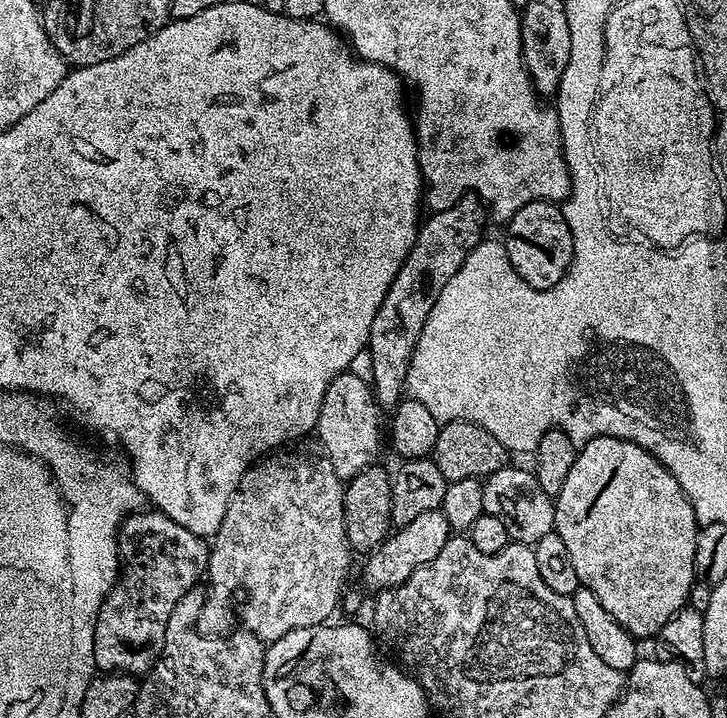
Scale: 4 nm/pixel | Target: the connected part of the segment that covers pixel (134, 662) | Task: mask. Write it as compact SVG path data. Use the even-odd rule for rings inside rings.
M137 510L120 523L118 551L121 569L116 584L98 605L100 613L94 616L92 626L92 662L101 673L119 672L126 676L143 678L152 671L164 649L166 622L174 614L174 606L191 588L201 583L208 567L209 545L205 537L190 534L186 526L178 526L168 515L159 510Z

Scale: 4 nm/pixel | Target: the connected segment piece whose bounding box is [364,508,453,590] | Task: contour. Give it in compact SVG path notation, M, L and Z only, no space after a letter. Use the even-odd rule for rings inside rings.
M439 508L426 510L426 514L414 518L414 522L396 528L388 539L383 540L376 551L365 559L368 560L364 564L365 586L376 588L375 590L397 588L402 582L406 582L406 578L410 578L410 574L414 574L414 570L418 570L423 564L434 562L434 558L442 554L442 546L446 546L446 542L452 535L452 528Z

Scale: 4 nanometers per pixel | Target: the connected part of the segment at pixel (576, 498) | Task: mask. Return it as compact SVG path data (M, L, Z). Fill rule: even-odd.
M599 436L583 444L577 451L574 466L570 466L570 474L566 474L566 482L560 493L554 497L554 503L556 506L554 531L566 545L566 550L570 553L570 559L572 559L575 572L578 573L581 585L592 591L594 598L598 598L598 602L602 602L606 614L610 614L610 618L614 618L614 622L618 622L618 626L622 626L630 635L637 638L659 637L662 626L666 626L666 622L670 622L670 618L674 618L674 614L678 614L678 610L686 607L692 585L697 583L696 567L694 566L694 550L696 549L696 533L698 531L696 515L682 486L678 486L674 474L670 474L656 458L646 450L642 450L634 442L626 442L622 438L613 436Z

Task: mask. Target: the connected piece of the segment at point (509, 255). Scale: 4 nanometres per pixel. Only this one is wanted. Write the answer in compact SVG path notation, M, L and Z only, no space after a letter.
M535 200L506 222L508 237L503 237L506 262L530 286L546 290L566 275L572 264L572 235L563 207L551 200Z

